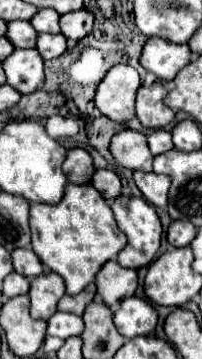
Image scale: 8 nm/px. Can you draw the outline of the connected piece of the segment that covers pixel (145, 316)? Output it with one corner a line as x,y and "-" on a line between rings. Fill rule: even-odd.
133,295
121,301
119,309
115,311
115,325
127,339
137,335
149,335
155,331
157,311
147,299

